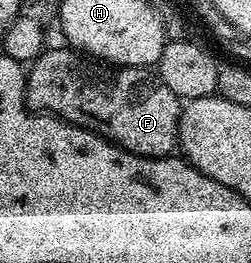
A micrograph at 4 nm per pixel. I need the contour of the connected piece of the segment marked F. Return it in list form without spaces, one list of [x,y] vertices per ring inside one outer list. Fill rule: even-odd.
[[[65,46],[43,50],[29,64],[29,90],[26,105],[38,113],[49,113],[67,123],[88,125],[91,131],[114,143],[123,151],[131,151],[148,159],[165,159],[173,156],[178,141],[178,119],[182,116],[183,100],[168,85],[164,85],[153,70],[145,67],[118,67],[103,65],[85,54]]]

